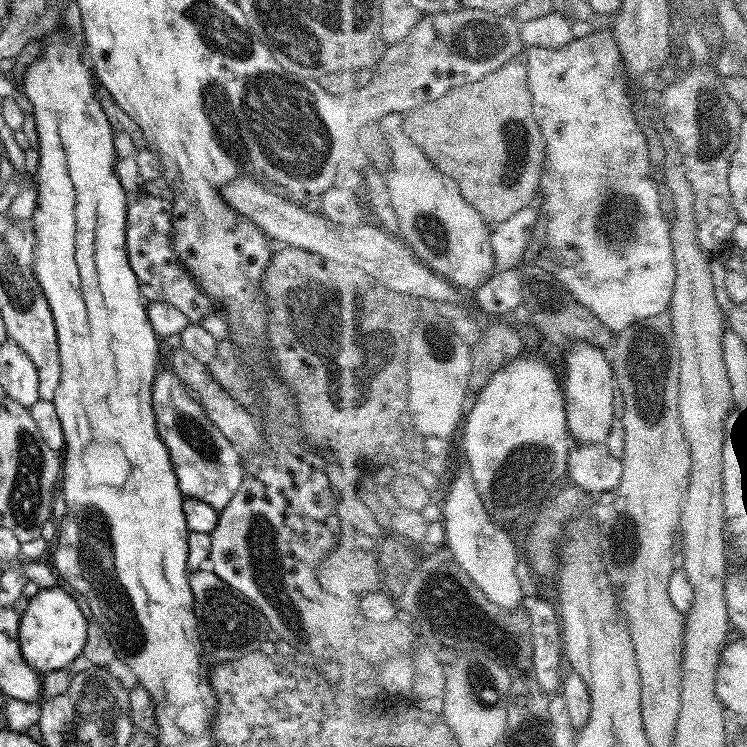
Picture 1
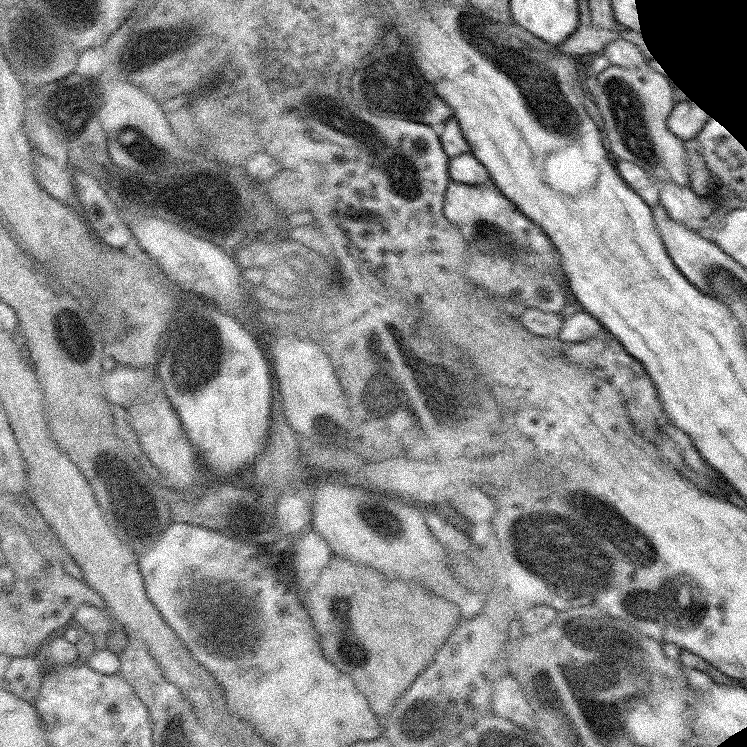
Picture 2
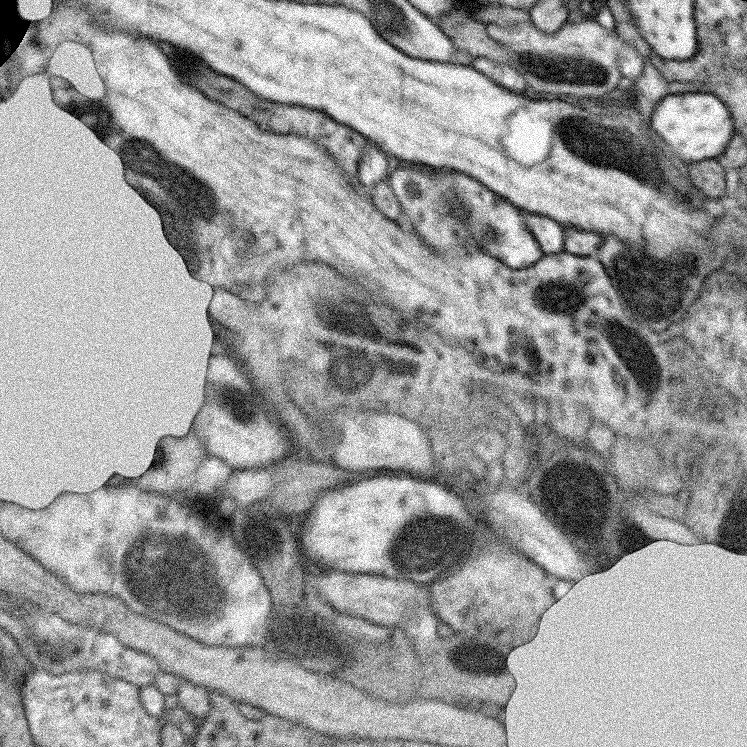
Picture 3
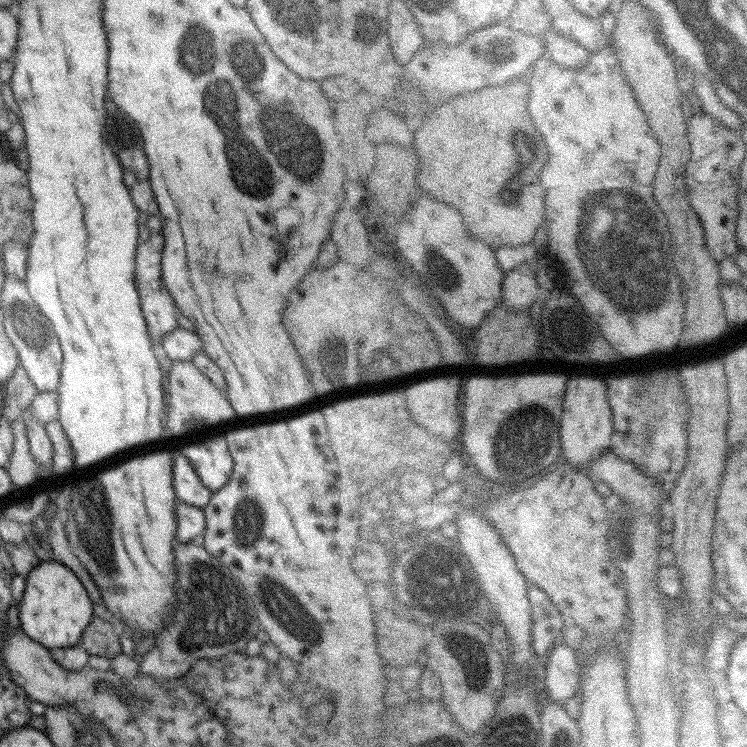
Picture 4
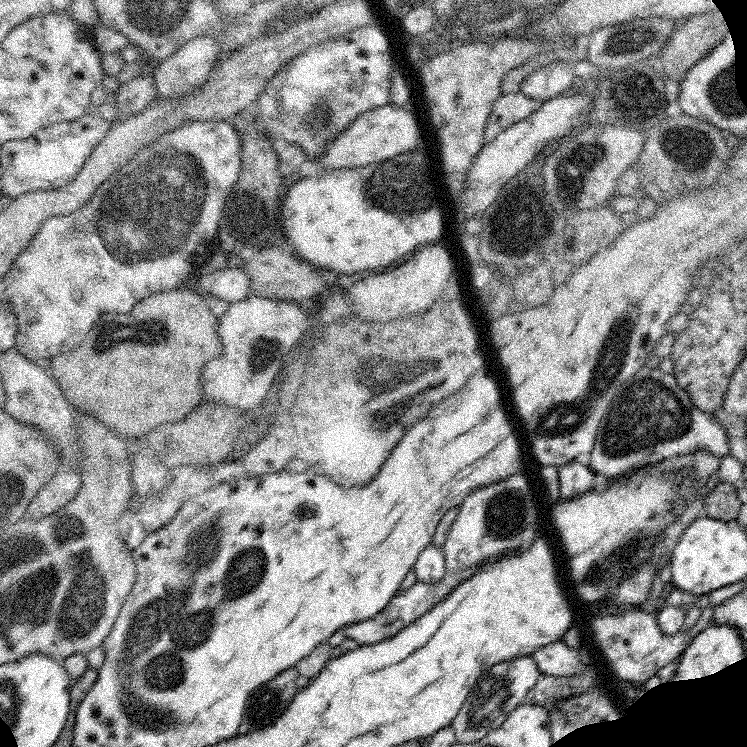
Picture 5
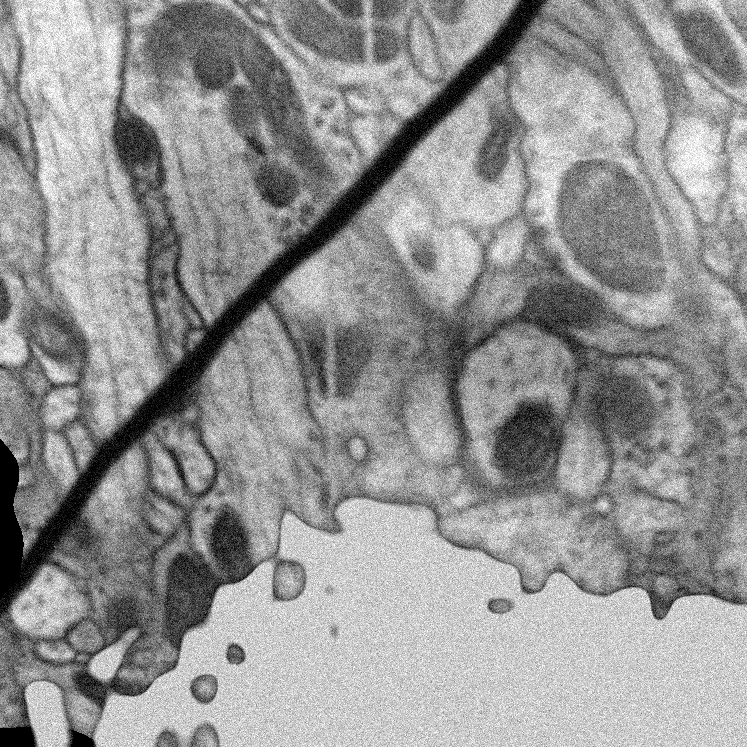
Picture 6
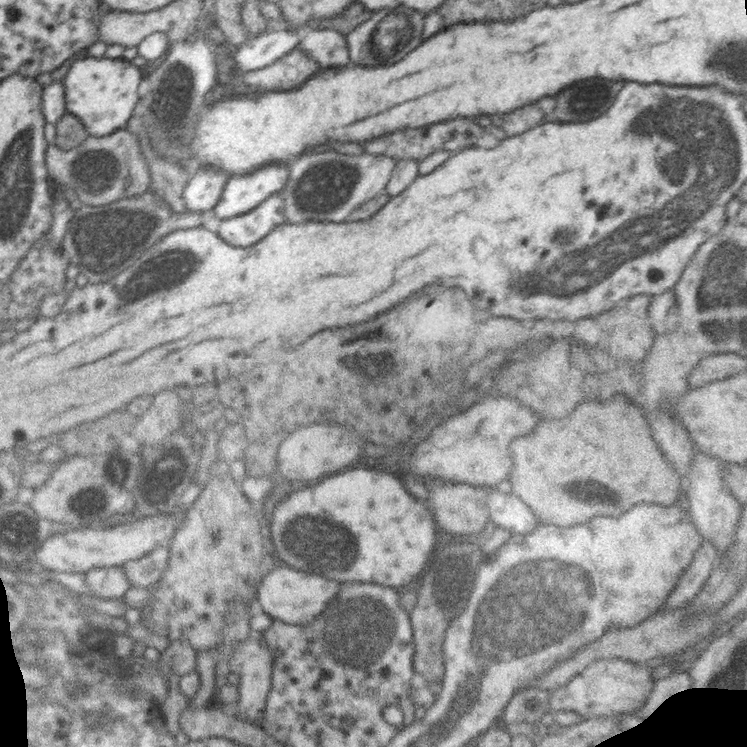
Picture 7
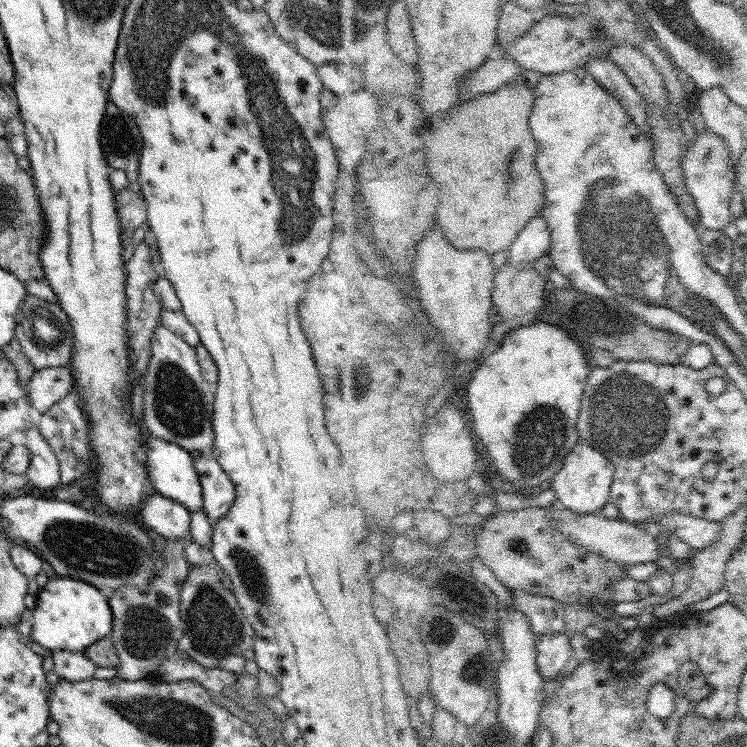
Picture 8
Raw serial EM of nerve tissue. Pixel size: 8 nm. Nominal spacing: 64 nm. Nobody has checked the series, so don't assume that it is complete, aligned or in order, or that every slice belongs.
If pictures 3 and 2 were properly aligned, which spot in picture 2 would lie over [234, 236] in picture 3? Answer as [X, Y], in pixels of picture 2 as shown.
[539, 478]

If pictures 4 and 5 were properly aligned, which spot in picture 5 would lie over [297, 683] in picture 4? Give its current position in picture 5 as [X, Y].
[677, 308]

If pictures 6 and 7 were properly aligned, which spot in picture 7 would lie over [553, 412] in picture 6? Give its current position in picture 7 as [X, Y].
[346, 564]

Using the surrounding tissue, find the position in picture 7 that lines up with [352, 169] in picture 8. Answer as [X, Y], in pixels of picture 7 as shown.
[575, 333]

